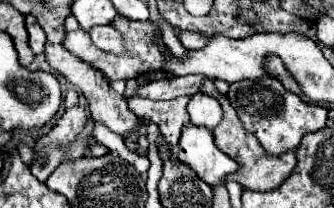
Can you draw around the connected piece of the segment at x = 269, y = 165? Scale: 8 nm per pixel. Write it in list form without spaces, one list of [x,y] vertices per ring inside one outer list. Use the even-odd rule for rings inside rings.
[[[205,79],[205,85],[203,85],[203,93],[211,95],[211,97],[217,97],[217,101],[221,103],[221,109],[223,109],[223,119],[221,119],[221,125],[217,125],[217,129],[213,129],[213,135],[215,135],[215,145],[225,153],[229,155],[231,159],[237,159],[239,163],[239,169],[237,173],[231,173],[225,181],[237,181],[243,189],[251,189],[251,191],[273,191],[277,189],[295,169],[297,165],[297,159],[295,159],[295,153],[293,151],[287,151],[279,157],[273,157],[269,155],[257,141],[257,137],[249,131],[245,131],[245,127],[241,125],[235,109],[231,107],[229,99],[219,95],[213,87],[213,79]]]

